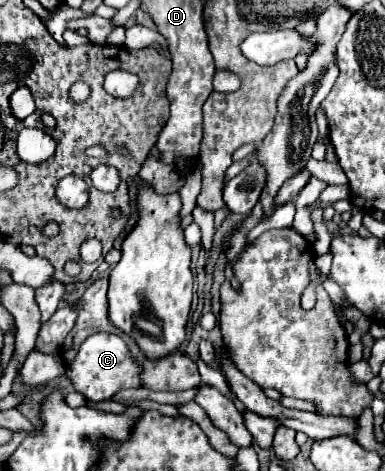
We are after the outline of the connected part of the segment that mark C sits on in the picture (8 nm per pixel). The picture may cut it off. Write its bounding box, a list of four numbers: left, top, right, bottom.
[66,332,142,402]

